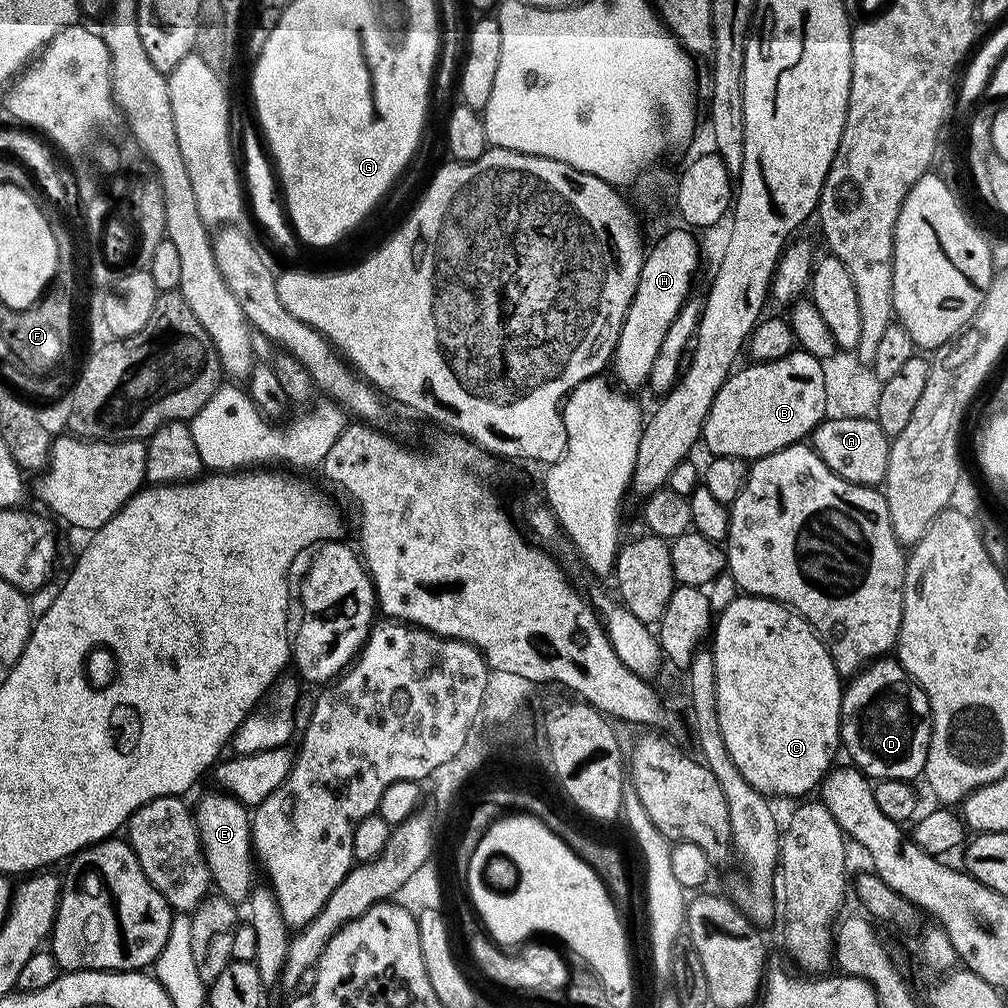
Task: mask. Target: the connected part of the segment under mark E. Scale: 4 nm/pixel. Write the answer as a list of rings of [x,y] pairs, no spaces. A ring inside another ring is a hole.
[[[221,791],[208,792],[194,804],[196,833],[200,835],[200,849],[208,863],[212,883],[219,895],[227,898],[231,904],[243,905],[249,899],[254,885],[254,849],[252,847],[252,822],[250,812],[235,797]]]

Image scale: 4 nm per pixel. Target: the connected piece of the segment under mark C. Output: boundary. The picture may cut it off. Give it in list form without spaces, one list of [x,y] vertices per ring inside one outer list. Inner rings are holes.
[[[747,594],[737,595],[736,600],[719,613],[711,640],[718,726],[734,766],[745,781],[765,797],[807,797],[804,795],[819,782],[820,775],[831,766],[836,748],[838,752],[841,747],[842,678],[828,648],[820,641],[820,635],[812,629],[812,625],[788,605]]]

